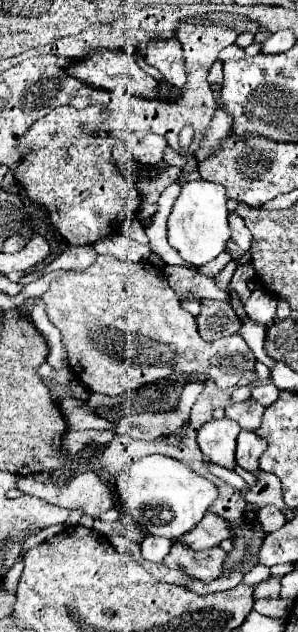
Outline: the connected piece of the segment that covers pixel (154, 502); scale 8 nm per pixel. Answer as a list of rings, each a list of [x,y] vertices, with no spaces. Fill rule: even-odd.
[[[151,454],[135,462],[129,470],[115,478],[115,488],[119,492],[123,510],[133,518],[147,534],[179,538],[189,532],[205,516],[207,508],[217,498],[217,486],[207,478],[195,474],[191,466],[161,454]]]

